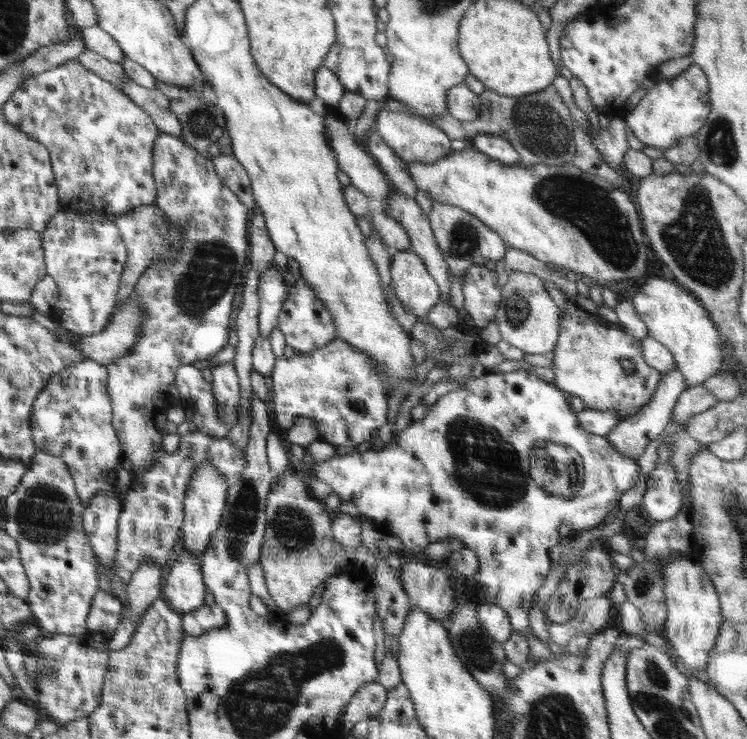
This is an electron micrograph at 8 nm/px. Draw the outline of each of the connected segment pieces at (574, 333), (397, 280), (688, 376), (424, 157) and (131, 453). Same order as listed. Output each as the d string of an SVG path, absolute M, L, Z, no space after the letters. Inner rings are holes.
M568 299L564 304L564 310L559 310L558 327L559 338L552 353L552 369L556 375L554 384L560 390L569 396L576 394L582 398L588 409L618 411L622 418L630 417L634 413L634 409L640 409L652 399L654 389L658 387L662 374L644 362L640 339L625 334L621 329L608 324L598 315L585 312L577 305L577 302ZM622 359L629 359L634 363L636 371L632 374L626 373L620 365Z
M411 250L394 252L392 262L390 262L390 277L392 277L392 288L395 296L407 312L422 318L439 304L440 288L438 288L436 280L428 272L424 261Z
M666 278L646 280L632 296L635 312L647 329L647 337L654 338L670 349L677 368L686 380L686 388L703 384L721 368L723 341L718 329L709 320L706 310L680 286Z
M382 109L377 114L374 130L380 134L382 140L404 161L432 163L442 159L442 157L452 151L452 139L448 138L442 130L434 126L432 122L428 123L422 117L408 113Z
M161 133L156 138L153 146L153 177L155 187L157 190L156 200L154 205L160 207L164 213L166 213L166 219L174 225L178 225L178 231L182 231L182 252L180 256L172 258L172 260L162 260L162 262L156 262L152 266L148 266L144 273L140 274L138 282L135 285L133 294L131 295L142 307L143 318L141 318L141 328L137 333L137 342L132 345L132 349L128 353L123 354L121 358L116 358L107 364L107 390L111 400L111 409L113 414L112 426L113 430L120 440L121 454L119 468L123 468L133 474L136 472L142 472L144 469L150 470L152 466L152 453L162 449L161 443L163 438L168 434L165 430L167 416L165 412L168 411L168 407L171 403L170 395L173 391L173 382L176 380L176 372L180 366L186 364L198 364L202 360L208 360L213 357L214 354L220 352L227 346L229 340L230 330L230 316L232 316L232 302L234 300L236 285L245 275L249 268L249 208L240 202L236 195L230 190L230 188L224 186L222 179L216 174L215 166L211 159L202 157L194 147L190 144L184 143L182 138L168 133Z

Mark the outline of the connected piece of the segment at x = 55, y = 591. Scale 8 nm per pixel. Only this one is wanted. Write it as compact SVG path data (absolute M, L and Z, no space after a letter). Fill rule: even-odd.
M36 452L26 473L16 486L16 490L6 497L6 533L16 540L20 560L24 565L29 581L29 594L26 598L32 617L46 635L63 634L78 636L87 633L86 617L92 599L99 591L99 570L96 569L97 558L90 546L83 529L82 502L75 489L72 473L68 465L58 457L48 453Z

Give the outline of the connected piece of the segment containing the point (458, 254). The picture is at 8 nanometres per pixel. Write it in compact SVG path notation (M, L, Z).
M433 201L432 209L427 214L429 223L434 233L434 239L442 251L442 257L446 259L448 271L453 276L460 276L472 267L472 265L484 265L490 260L500 261L508 249L507 244L500 238L500 235L483 222L478 220L473 214L452 206L450 204L440 204Z

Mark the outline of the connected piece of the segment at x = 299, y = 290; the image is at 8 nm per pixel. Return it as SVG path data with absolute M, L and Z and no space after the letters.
M300 277L292 288L289 288L287 300L283 303L277 319L277 328L286 338L286 345L294 348L296 353L310 353L327 346L337 339L337 331L333 322L333 315L327 310L325 304L317 299L312 286L306 279Z

